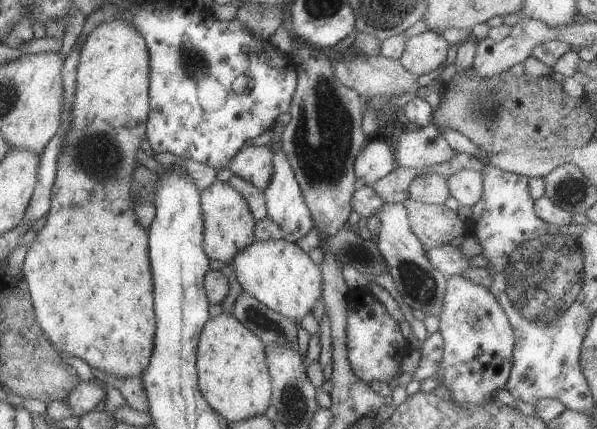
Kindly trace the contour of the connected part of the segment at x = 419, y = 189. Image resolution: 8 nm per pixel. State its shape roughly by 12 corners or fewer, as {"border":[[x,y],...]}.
{"border":[[436,172],[415,177],[410,198],[442,205],[451,196],[448,178]]}

